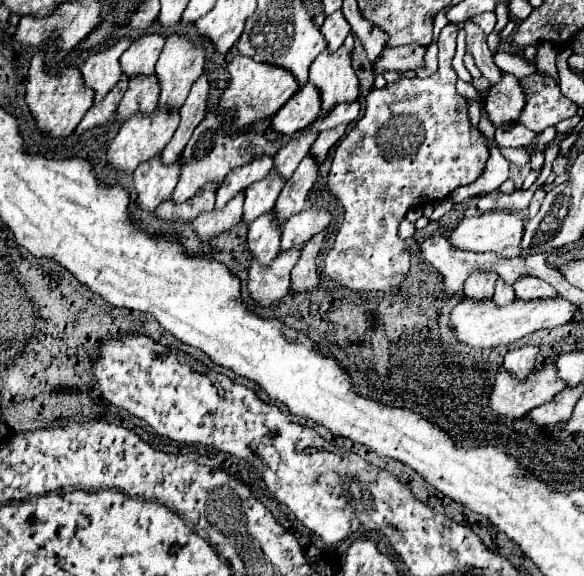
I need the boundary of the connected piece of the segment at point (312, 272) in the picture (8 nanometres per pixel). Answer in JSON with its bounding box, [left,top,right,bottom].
[291,232,327,294]

